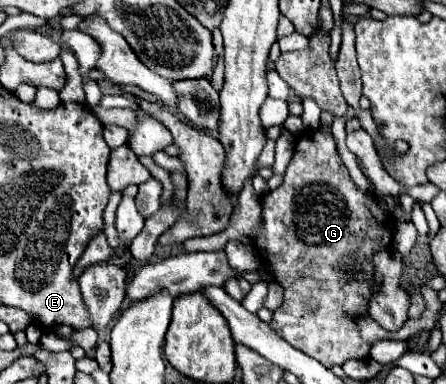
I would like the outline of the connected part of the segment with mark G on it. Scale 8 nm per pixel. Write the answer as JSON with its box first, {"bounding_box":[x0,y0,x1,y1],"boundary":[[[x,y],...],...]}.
{"bounding_box":[256,130,394,368],"boundary":[[[306,130],[298,138],[292,162],[284,174],[284,184],[268,192],[262,206],[264,218],[260,234],[256,236],[256,248],[272,266],[276,282],[284,288],[284,302],[270,322],[272,330],[290,346],[316,358],[326,368],[342,366],[350,358],[368,358],[370,344],[360,338],[358,318],[368,314],[368,302],[374,292],[372,256],[390,246],[394,236],[394,216],[382,210],[374,196],[360,192],[352,184],[332,134],[322,130]]]}

